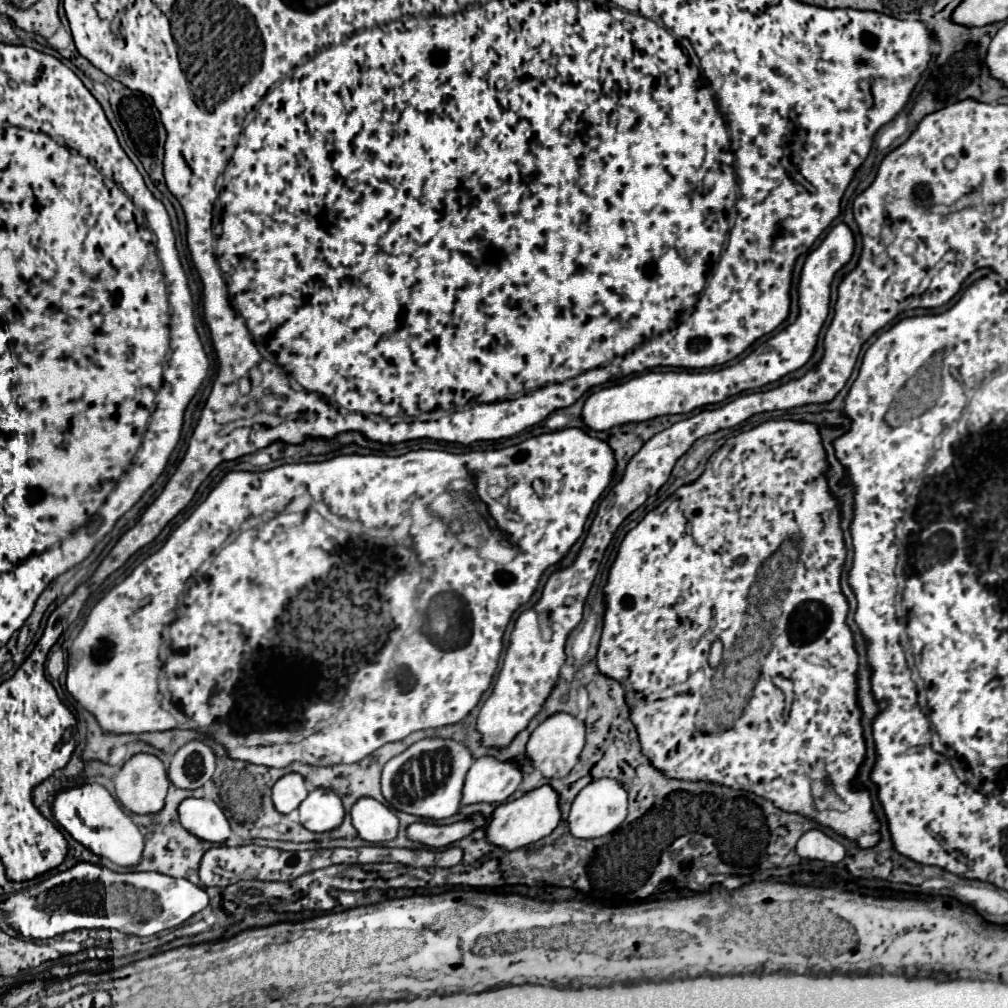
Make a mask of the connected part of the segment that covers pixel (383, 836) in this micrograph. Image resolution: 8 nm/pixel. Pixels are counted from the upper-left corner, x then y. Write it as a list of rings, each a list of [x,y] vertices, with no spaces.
[[[360,798],[350,814],[356,832],[366,842],[388,842],[398,834],[398,816],[374,798]]]

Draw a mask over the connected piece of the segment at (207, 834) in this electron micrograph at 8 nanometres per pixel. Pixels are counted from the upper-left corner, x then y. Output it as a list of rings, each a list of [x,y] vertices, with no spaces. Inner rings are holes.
[[[188,798],[180,804],[180,824],[204,842],[224,844],[230,838],[230,824],[216,802],[206,798]]]

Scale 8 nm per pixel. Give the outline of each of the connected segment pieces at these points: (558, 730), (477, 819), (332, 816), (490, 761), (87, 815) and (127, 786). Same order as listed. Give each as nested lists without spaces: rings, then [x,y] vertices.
[[[554,714],[546,722],[542,722],[530,736],[526,744],[526,758],[532,762],[536,770],[546,778],[564,778],[576,766],[578,756],[584,748],[584,722],[570,714]]]
[[[476,814],[468,820],[460,820],[456,824],[450,824],[450,826],[438,826],[432,822],[414,822],[408,826],[406,836],[412,842],[420,842],[420,844],[426,844],[430,848],[444,848],[456,840],[462,840],[474,828],[480,828],[484,824],[486,824],[486,818],[482,818],[480,814]]]
[[[316,788],[300,804],[300,824],[310,832],[330,832],[336,830],[344,820],[344,806],[338,794],[332,790]]]
[[[492,756],[474,760],[466,774],[462,806],[478,802],[506,802],[522,782],[522,772],[514,762],[498,762]]]
[[[86,784],[80,788],[70,788],[56,794],[54,820],[90,852],[112,860],[122,868],[136,868],[142,862],[144,836],[130,820],[130,816],[116,804],[112,794],[100,784]]]
[[[150,754],[132,756],[116,774],[116,796],[132,814],[158,814],[168,786],[164,764]]]

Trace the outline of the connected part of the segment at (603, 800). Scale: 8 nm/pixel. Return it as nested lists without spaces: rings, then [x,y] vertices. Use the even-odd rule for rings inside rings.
[[[600,778],[592,784],[588,784],[572,802],[570,814],[568,814],[568,828],[572,836],[580,840],[594,840],[600,836],[606,836],[614,832],[626,818],[628,808],[628,794],[622,784],[618,784],[612,778]]]

